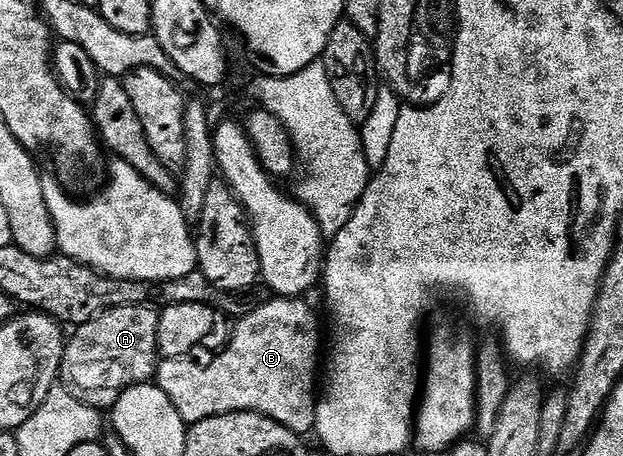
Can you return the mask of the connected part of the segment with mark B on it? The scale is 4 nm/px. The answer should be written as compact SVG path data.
M276 297L275 299L271 299L272 301L268 301L265 303L265 305L260 305L257 307L256 310L253 311L253 313L248 313L245 315L244 318L241 319L240 322L235 322L234 328L231 330L230 336L228 338L228 344L224 346L223 349L219 350L215 354L216 357L213 359L212 362L209 363L209 365L199 365L198 362L192 361L196 359L189 359L188 357L165 357L163 360L159 362L156 366L156 375L154 378L155 384L160 385L162 387L162 391L166 391L166 395L170 395L170 403L174 403L174 407L178 411L178 415L182 415L182 419L185 423L187 423L189 426L194 426L202 419L210 419L214 415L226 415L227 413L261 413L262 415L266 415L270 419L274 419L278 423L282 423L282 427L286 427L290 431L294 431L295 433L299 433L301 435L308 435L313 432L316 428L316 402L318 400L318 377L316 381L316 368L321 368L322 365L322 341L320 345L320 321L318 318L316 318L316 313L314 310L311 309L310 306L307 305L306 302L304 302L304 299L301 299L300 297Z

